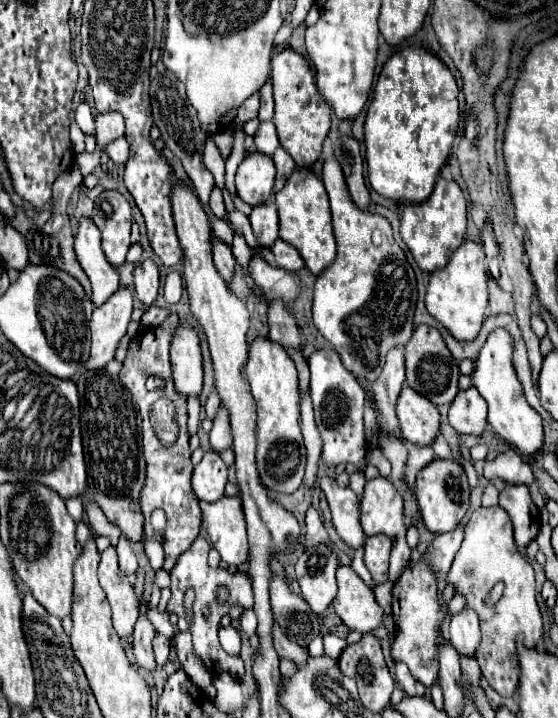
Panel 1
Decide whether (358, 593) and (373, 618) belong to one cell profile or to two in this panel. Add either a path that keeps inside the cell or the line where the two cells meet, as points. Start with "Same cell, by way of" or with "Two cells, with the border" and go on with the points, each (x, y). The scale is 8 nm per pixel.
Same cell, by way of (367, 602)

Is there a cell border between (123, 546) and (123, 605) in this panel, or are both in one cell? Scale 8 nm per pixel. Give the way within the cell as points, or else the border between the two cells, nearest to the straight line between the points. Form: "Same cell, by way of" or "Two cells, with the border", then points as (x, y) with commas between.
Two cells, with the border (116, 549), (119, 561), (119, 568), (122, 570), (122, 573), (126, 575), (126, 577), (129, 577), (131, 579)

